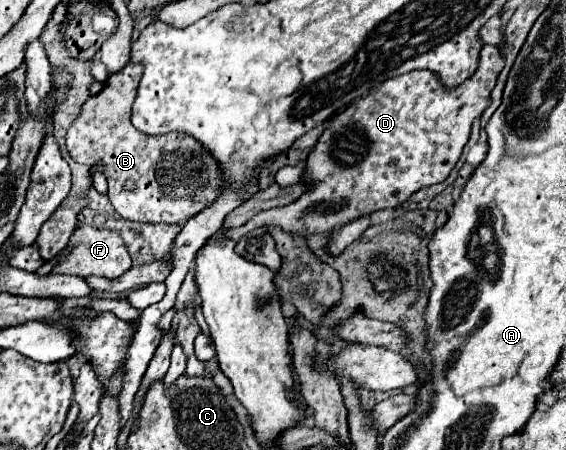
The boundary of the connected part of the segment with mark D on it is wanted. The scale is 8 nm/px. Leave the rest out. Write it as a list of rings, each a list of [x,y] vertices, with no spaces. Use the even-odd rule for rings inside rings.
[[[484,45],[480,53],[480,65],[474,77],[470,77],[470,81],[464,81],[462,87],[446,89],[438,81],[438,77],[430,71],[410,71],[410,73],[384,81],[374,91],[374,97],[372,95],[362,97],[360,101],[354,101],[346,111],[332,117],[330,127],[322,133],[314,151],[308,155],[304,177],[314,179],[314,185],[298,201],[286,207],[262,211],[254,215],[246,225],[226,231],[224,237],[238,241],[250,229],[266,227],[266,225],[278,225],[288,233],[302,233],[302,235],[324,233],[328,229],[342,227],[374,211],[380,211],[386,207],[400,207],[418,189],[434,185],[434,183],[442,183],[454,169],[456,161],[460,159],[460,153],[464,145],[468,143],[470,127],[474,119],[480,117],[484,109],[488,107],[490,91],[494,89],[502,67],[504,67],[504,57],[500,49],[492,45]]]

